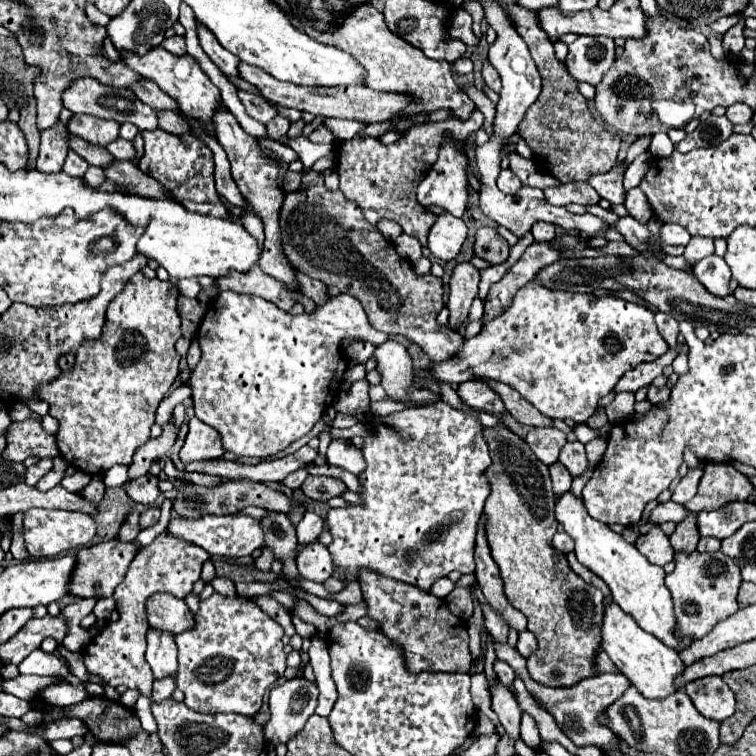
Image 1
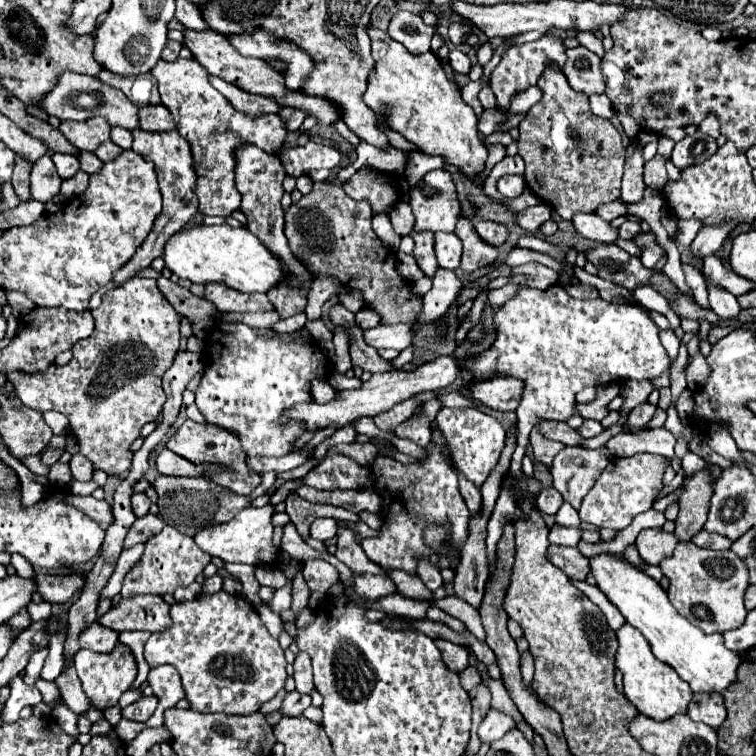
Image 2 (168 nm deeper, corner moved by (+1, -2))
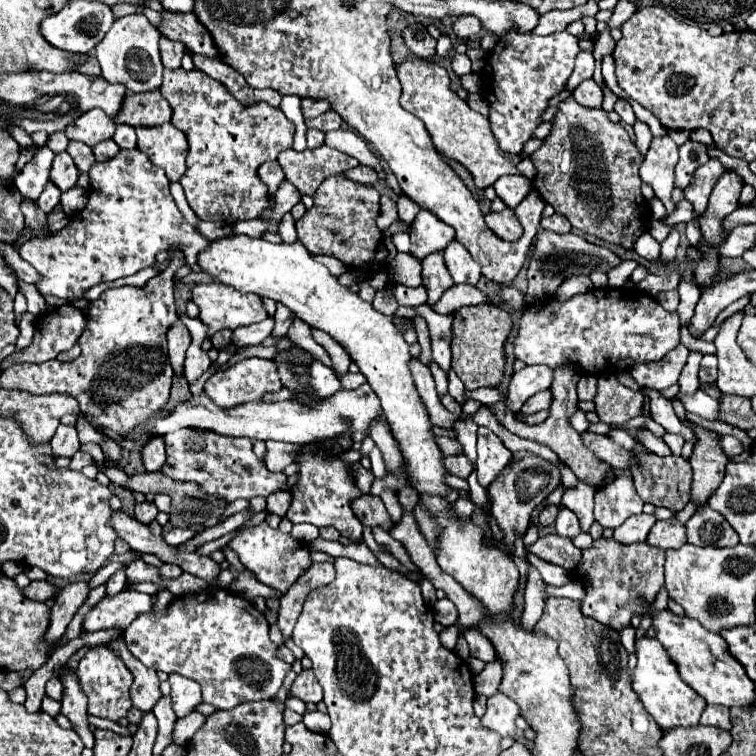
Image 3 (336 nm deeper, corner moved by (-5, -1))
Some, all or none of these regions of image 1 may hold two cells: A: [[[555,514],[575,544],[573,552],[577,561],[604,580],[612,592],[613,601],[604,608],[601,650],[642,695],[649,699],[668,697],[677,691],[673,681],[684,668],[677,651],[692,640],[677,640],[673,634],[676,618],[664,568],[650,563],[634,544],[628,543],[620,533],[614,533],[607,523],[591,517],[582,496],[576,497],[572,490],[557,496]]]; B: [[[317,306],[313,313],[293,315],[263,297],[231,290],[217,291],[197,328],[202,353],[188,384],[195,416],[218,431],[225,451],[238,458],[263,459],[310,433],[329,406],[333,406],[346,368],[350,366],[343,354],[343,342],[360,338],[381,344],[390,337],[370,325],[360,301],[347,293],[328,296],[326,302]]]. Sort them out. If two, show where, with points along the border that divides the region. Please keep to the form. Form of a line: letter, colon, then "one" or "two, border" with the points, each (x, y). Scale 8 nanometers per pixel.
A: two, border (613, 600), (628, 612), (644, 630), (671, 646), (676, 652)
B: one

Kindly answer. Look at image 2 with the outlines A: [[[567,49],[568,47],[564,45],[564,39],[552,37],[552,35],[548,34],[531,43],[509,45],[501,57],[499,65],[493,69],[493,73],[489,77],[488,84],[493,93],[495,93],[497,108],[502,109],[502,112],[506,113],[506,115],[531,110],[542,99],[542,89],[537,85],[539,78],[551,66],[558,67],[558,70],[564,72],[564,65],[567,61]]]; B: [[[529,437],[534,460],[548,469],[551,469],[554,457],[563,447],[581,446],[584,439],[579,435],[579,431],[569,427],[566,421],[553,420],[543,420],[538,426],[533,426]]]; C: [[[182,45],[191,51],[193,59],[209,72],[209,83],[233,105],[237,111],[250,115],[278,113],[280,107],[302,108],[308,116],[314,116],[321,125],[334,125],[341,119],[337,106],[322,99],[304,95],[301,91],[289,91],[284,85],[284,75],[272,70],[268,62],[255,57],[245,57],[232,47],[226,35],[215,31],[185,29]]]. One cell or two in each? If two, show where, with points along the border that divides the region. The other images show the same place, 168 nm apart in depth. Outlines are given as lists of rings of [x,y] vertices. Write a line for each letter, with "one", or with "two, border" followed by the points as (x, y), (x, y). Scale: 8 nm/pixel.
A: two, border (536, 85), (531, 85), (514, 95), (511, 98), (511, 106), (504, 112)
B: two, border (538, 426), (537, 428), (547, 438), (557, 440), (566, 445)
C: two, border (209, 74), (215, 74), (255, 94), (270, 95), (280, 106)

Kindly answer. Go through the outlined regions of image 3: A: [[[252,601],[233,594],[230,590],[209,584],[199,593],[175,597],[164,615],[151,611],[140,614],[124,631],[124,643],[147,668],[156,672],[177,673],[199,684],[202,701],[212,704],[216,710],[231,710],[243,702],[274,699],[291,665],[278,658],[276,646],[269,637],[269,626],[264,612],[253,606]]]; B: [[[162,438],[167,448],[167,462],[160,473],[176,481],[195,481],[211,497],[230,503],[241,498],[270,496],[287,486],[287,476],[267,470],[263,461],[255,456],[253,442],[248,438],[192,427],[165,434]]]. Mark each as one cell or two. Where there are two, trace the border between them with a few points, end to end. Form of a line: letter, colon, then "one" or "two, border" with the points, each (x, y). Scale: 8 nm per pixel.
A: one
B: one

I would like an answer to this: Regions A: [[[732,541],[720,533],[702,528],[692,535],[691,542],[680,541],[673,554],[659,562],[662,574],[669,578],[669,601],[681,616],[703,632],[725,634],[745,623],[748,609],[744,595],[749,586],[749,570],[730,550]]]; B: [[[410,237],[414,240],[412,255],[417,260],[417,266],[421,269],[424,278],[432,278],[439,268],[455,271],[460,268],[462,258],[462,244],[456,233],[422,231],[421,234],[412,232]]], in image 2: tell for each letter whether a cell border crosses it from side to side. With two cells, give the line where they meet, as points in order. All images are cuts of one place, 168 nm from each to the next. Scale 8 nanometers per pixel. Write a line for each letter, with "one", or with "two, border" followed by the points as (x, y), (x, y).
A: two, border (691, 542), (705, 548), (729, 550)
B: two, border (434, 234), (433, 249), (437, 264), (440, 267)

